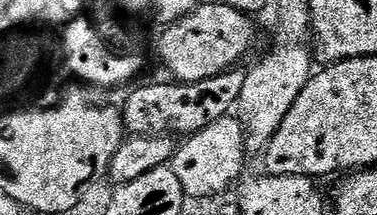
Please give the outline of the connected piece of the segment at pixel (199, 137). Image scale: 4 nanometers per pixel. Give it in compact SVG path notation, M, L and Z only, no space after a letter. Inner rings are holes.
M228 115L225 116L205 127L203 130L194 132L191 136L188 136L188 139L184 144L183 142L176 148L176 152L173 156L173 160L169 163L169 166L172 168L173 172L179 178L179 183L183 186L184 193L186 196L191 197L209 197L211 195L217 195L224 193L226 194L230 189L229 187L234 183L234 185L242 178L243 165L245 163L245 155L247 156L247 144L245 141L245 131L242 129L240 120L236 116Z

